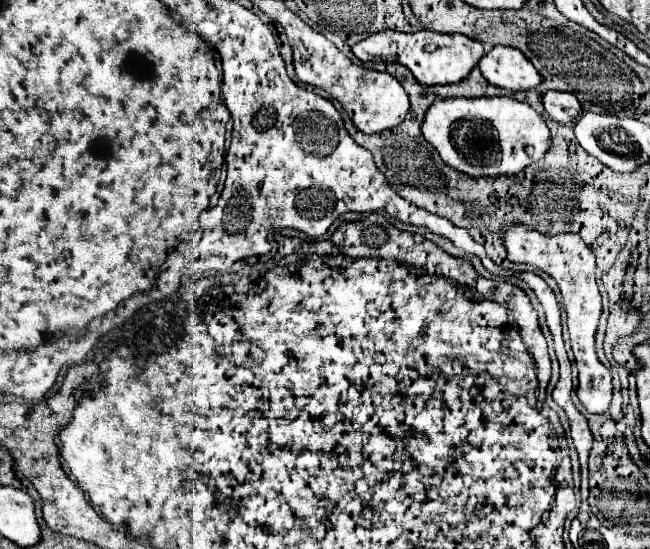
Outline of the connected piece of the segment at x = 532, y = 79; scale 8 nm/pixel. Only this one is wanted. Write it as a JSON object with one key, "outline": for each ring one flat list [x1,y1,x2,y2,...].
{"outline":[[504,45,492,47,478,61,478,69,488,79,488,83,512,91,534,89,542,81,534,65,518,49]]}

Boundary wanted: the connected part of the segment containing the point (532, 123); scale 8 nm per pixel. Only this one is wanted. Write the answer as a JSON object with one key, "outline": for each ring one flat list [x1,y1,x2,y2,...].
{"outline":[[510,97,438,99,424,115,422,135,446,165,470,177,518,173,544,157,550,145,550,131,542,115]]}

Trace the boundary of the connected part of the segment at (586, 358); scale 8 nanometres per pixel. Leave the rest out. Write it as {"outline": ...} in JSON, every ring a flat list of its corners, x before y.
{"outline":[[522,223,504,227,502,241,508,251,508,255,506,255,508,261,534,265,534,267,542,269,544,273,548,273,558,283,560,293,564,297,570,341,572,341,572,351,574,351,576,367,578,367,576,395,588,413,606,413,610,407,610,401,612,401,612,375,598,361,596,347,594,347,594,335,598,329,598,319,602,315,602,299,600,299,600,293,596,287,596,277,594,277,594,269,596,269,594,253,576,233,568,231,568,233,560,233,560,235,544,235,538,229,530,229]]}

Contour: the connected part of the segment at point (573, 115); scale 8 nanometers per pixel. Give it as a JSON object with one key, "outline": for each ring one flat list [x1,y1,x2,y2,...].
{"outline":[[546,91,542,95,542,105,550,119,560,123,574,123,582,115,582,105,572,93,562,91]]}

